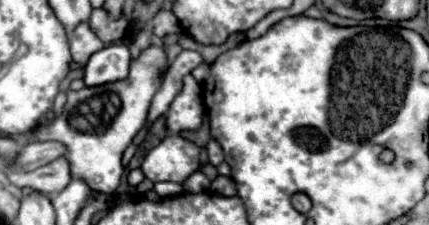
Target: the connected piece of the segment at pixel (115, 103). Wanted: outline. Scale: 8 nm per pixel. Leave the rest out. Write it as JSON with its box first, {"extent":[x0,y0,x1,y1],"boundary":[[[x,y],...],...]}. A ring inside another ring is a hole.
{"extent":[34,46,168,194],"boundary":[[[148,46],[138,58],[132,60],[128,78],[108,82],[96,88],[82,88],[78,92],[70,90],[62,116],[50,122],[48,126],[38,126],[34,130],[36,140],[58,140],[66,144],[66,158],[72,164],[72,176],[86,180],[86,184],[96,192],[114,194],[124,174],[120,162],[122,152],[142,130],[152,98],[162,88],[166,72],[168,58],[164,48]]]}

